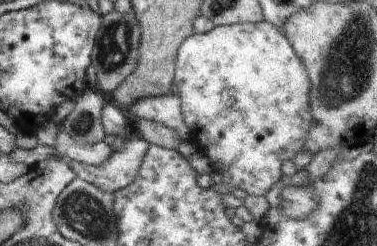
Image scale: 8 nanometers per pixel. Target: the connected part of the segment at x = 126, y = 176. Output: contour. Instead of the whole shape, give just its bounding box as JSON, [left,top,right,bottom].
[61,139,150,193]

